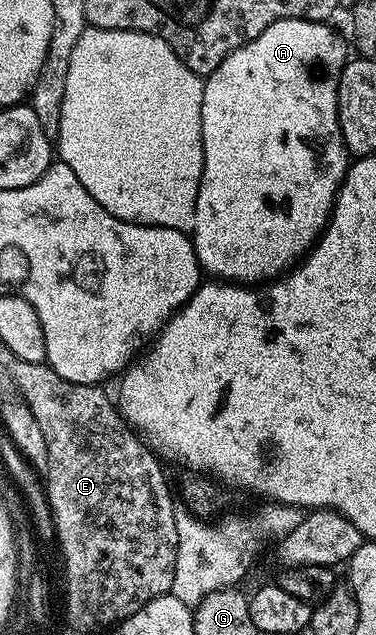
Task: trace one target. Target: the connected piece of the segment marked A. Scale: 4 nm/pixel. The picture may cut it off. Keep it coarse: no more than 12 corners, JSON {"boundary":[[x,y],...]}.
{"boundary":[[277,19],[204,80],[191,238],[261,285],[351,162],[344,41]]}

